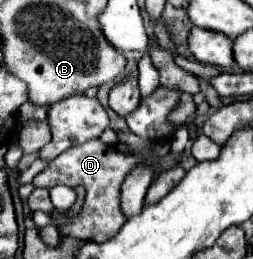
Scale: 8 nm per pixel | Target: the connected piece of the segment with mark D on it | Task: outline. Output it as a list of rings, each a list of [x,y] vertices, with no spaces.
[[[94,139],[84,145],[70,147],[68,151],[58,155],[58,159],[52,161],[42,173],[38,173],[32,183],[34,187],[46,189],[56,185],[84,187],[86,197],[76,215],[70,215],[70,209],[52,209],[48,215],[52,217],[52,225],[60,231],[60,235],[100,243],[104,239],[110,239],[124,223],[124,217],[120,215],[120,183],[124,181],[124,171],[128,171],[128,167],[132,167],[132,159],[128,159],[128,155],[102,143],[100,139]]]

